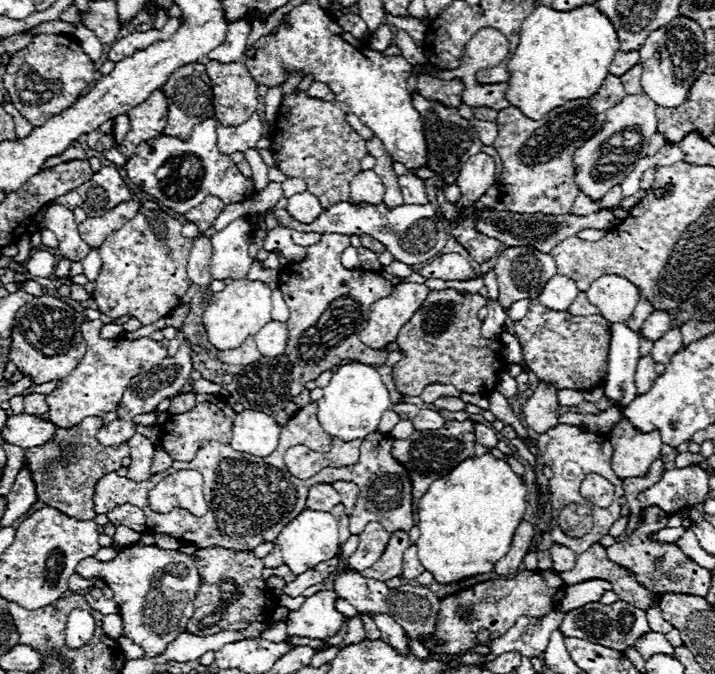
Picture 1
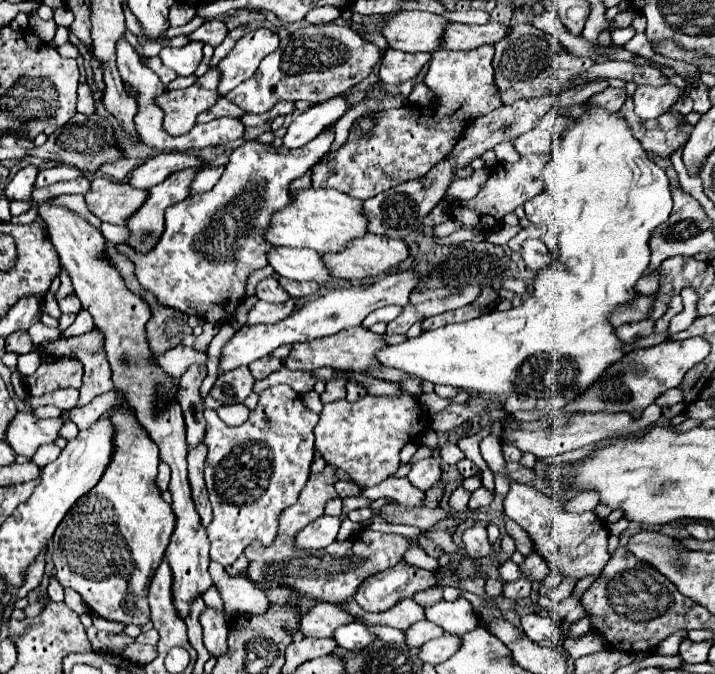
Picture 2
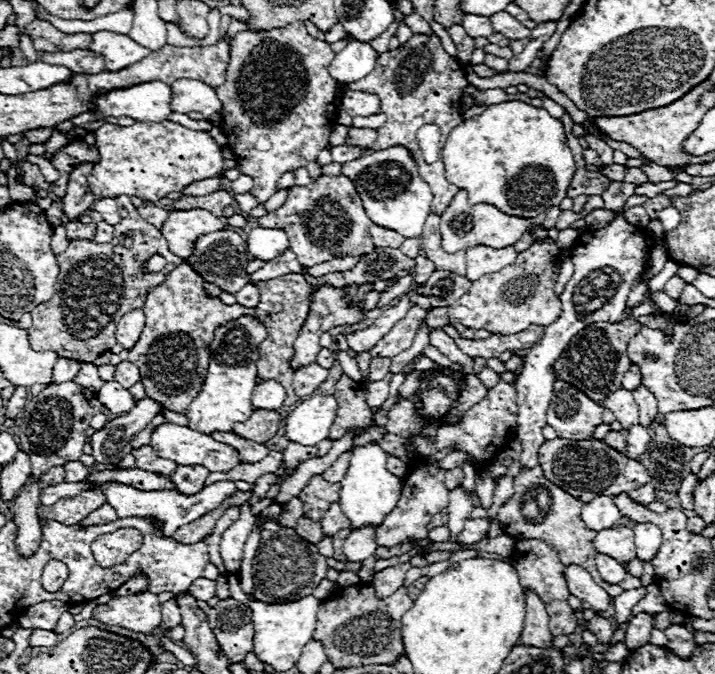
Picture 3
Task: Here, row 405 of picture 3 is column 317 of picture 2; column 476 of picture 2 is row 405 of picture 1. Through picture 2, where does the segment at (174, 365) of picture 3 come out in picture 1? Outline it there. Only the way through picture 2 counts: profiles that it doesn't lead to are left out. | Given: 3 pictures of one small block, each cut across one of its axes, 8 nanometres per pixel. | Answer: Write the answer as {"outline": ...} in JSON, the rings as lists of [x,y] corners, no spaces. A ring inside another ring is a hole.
{"outline":[[[88,320],[82,324],[82,336],[86,340],[86,354],[78,366],[62,378],[62,384],[46,396],[48,402],[48,420],[68,428],[86,416],[104,416],[106,412],[116,410],[128,382],[132,376],[154,368],[168,356],[168,340],[156,342],[152,338],[140,340],[122,340],[122,338],[100,338],[100,320]]]}

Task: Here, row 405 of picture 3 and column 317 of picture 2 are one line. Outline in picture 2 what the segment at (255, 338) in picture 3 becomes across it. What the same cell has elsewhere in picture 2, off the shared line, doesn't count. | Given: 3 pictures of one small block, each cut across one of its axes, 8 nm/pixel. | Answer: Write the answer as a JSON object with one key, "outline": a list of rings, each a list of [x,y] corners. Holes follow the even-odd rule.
{"outline":[[[300,190],[292,204],[280,212],[276,212],[270,220],[270,228],[266,238],[272,240],[274,246],[290,246],[290,248],[312,248],[320,254],[326,252],[342,252],[352,240],[364,238],[368,234],[368,218],[364,214],[364,200],[352,198],[338,190]]]}

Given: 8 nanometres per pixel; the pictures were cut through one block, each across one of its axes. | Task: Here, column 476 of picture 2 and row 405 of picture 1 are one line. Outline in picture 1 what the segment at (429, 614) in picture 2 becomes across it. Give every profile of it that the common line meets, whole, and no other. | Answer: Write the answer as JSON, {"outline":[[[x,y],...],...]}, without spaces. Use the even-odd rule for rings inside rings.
{"outline":[[[610,322],[610,348],[608,348],[608,374],[604,382],[606,398],[614,400],[618,408],[628,406],[636,398],[636,364],[640,360],[640,334],[626,324]]]}

